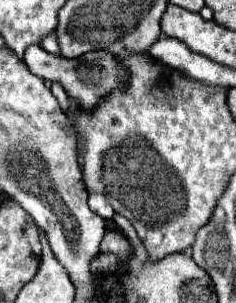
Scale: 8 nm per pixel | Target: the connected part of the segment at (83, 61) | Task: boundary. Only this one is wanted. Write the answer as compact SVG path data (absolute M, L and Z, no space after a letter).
M28 46L24 52L24 62L32 74L44 80L60 80L70 100L84 106L84 110L92 110L94 106L98 106L98 102L106 94L110 94L112 88L118 86L118 78L122 76L122 68L118 68L118 62L108 52L88 52L86 56L68 60L64 56L48 54L40 46Z

